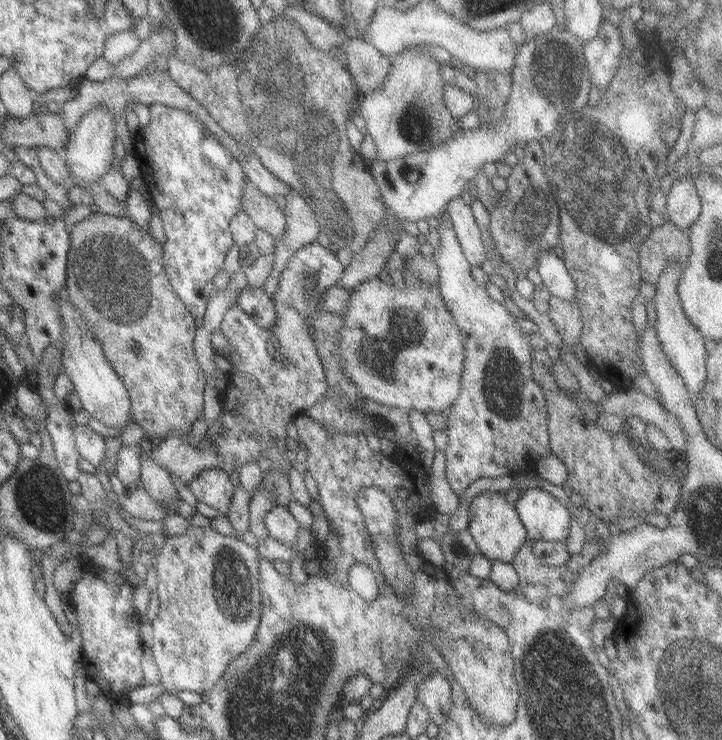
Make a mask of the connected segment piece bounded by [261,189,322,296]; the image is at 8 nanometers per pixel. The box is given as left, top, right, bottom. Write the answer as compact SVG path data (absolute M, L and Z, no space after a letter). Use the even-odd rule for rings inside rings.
M290 189L286 196L285 216L286 229L282 241L276 240L272 256L275 258L274 268L261 286L270 296L277 289L280 273L286 268L286 263L296 250L312 244L321 236L318 217L312 206L298 192Z

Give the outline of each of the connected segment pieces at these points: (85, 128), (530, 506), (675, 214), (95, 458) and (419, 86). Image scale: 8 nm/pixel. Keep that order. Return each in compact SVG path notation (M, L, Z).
M97 106L89 110L78 126L71 132L69 142L66 146L65 160L69 171L69 185L86 186L90 183L98 183L102 175L108 173L113 166L115 154L112 146L115 141L116 120L112 118L111 112L103 106Z
M531 485L524 489L520 498L513 504L516 507L518 516L527 532L527 538L530 540L546 540L546 542L566 543L568 538L570 519L574 518L568 507L558 501L556 497L546 491Z
M678 178L668 193L666 213L668 220L682 231L688 231L701 214L701 201L694 180Z
M76 424L73 428L73 435L80 459L90 462L96 469L105 469L103 466L104 459L106 459L104 437L87 424Z
M424 44L406 48L390 56L391 69L387 79L375 90L362 95L356 112L362 116L368 136L376 145L376 161L388 162L408 154L430 150L452 138L460 124L452 115L443 97L444 82L438 64Z

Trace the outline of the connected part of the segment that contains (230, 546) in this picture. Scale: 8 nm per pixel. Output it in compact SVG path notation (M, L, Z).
M197 526L188 527L186 532L180 535L167 537L164 546L159 549L156 557L157 563L155 566L156 578L158 586L156 594L158 594L159 612L154 620L151 621L153 628L151 654L154 657L154 662L158 667L158 675L160 675L159 689L165 693L178 696L180 693L196 692L202 695L206 691L211 690L214 684L223 676L224 671L232 660L246 652L252 641L254 641L256 631L261 621L261 592L259 591L259 561L257 548L245 543L242 539L236 536L224 536L216 532L212 527L198 528Z

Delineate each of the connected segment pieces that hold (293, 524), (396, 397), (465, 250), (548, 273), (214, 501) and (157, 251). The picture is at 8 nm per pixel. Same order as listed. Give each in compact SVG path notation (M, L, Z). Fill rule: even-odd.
M273 506L266 513L265 527L270 538L274 538L280 544L290 547L296 542L299 525L290 511L288 511L288 506Z
M377 276L350 290L348 309L340 315L343 327L337 351L345 375L364 398L392 408L442 414L454 402L462 386L464 343L456 321L442 301L439 285L419 281L419 286L405 282L400 288Z
M459 197L448 203L445 211L450 216L463 256L474 268L481 266L487 260L486 250L482 242L482 232L475 224L471 209Z
M543 251L536 270L550 296L560 300L576 300L577 286L574 284L564 261L554 251Z
M220 468L206 469L188 485L196 500L219 510L225 516L235 489L227 472Z
M94 213L76 223L70 236L70 251L68 251L67 267L66 267L66 295L68 301L72 303L72 307L78 310L78 313L84 317L88 330L91 335L97 340L104 356L115 369L116 374L123 380L124 386L129 392L131 402L131 415L136 424L142 427L145 436L145 445L152 446L157 441L161 441L168 436L189 436L191 428L197 425L198 420L203 416L203 402L205 386L207 378L205 372L200 368L193 349L193 340L196 332L195 317L184 307L184 304L178 299L173 291L170 279L164 272L162 264L162 247L160 243L154 239L148 231L140 228L138 224L132 222L128 217L116 217Z

